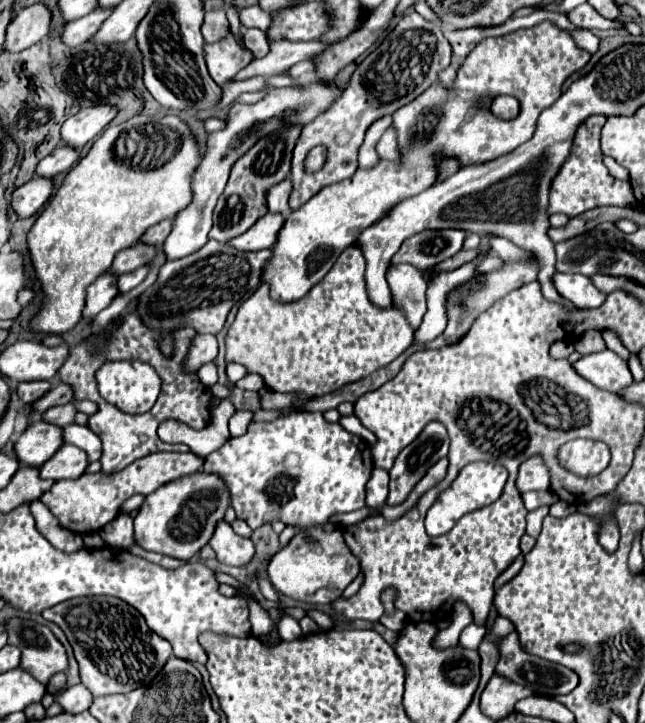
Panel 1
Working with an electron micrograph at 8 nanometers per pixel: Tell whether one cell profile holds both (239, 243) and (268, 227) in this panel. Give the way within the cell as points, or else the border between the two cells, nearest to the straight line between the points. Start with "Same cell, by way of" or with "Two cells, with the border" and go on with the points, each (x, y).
Same cell, by way of (253, 235)

